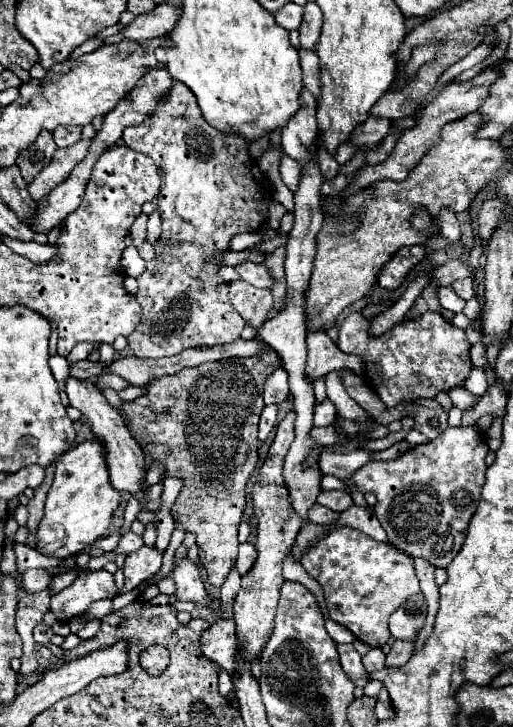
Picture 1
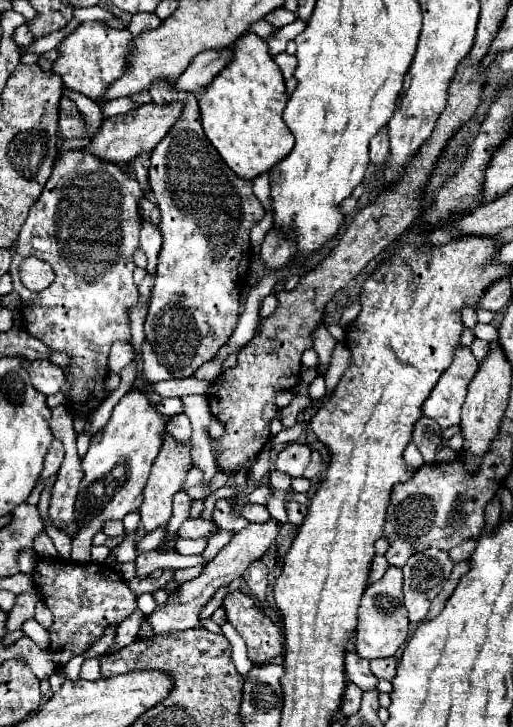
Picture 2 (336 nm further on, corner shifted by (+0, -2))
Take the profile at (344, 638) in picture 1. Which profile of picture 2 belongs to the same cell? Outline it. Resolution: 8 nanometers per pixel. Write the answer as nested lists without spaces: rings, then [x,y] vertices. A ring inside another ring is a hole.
[[[347,653],[345,657],[345,669],[351,683],[355,683],[359,689],[369,691],[377,687],[377,679],[369,669],[369,661],[361,659],[357,653]]]

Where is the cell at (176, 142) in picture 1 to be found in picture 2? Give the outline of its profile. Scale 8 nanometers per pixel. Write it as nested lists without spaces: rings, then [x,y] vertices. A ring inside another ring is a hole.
[[[153,83],[151,97],[153,103],[173,103],[177,99],[185,101],[185,109],[173,129],[163,137],[163,141],[151,151],[149,159],[149,183],[155,195],[157,207],[161,209],[161,231],[163,247],[159,253],[159,265],[155,273],[155,285],[151,293],[151,305],[145,319],[145,335],[153,345],[153,351],[163,367],[173,375],[173,379],[191,377],[203,363],[215,357],[219,347],[231,337],[237,325],[239,293],[247,285],[249,273],[249,231],[261,221],[265,209],[261,201],[251,191],[251,181],[239,179],[219,157],[219,153],[207,143],[197,99],[193,93],[173,91],[175,83]]]

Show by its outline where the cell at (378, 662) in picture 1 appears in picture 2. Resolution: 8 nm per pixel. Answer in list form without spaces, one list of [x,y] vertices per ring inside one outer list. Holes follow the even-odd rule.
[[[385,657],[385,659],[373,659],[371,661],[371,671],[377,679],[387,679],[391,681],[397,669],[397,661],[395,657]]]

